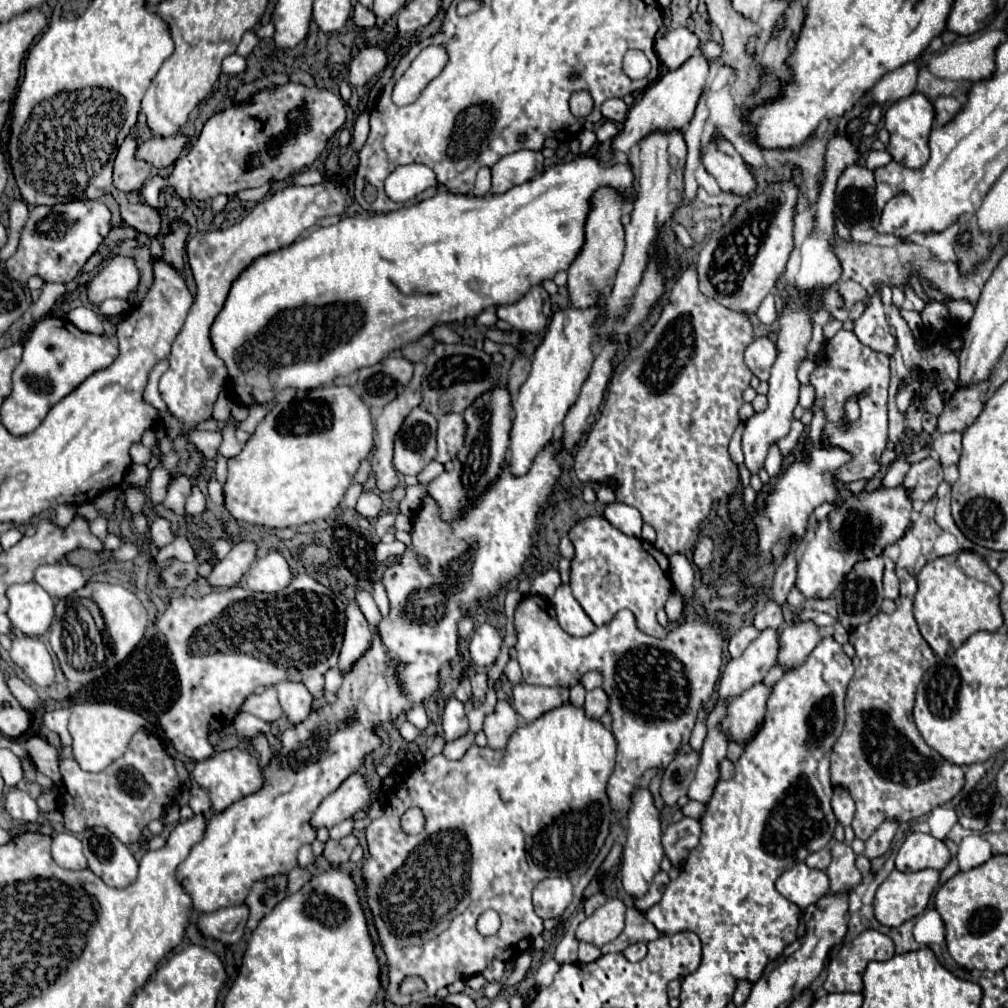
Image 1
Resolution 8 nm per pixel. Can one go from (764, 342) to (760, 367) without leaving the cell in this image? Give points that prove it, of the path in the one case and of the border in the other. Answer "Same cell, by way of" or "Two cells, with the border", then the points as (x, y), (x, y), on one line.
Same cell, by way of (763, 359)

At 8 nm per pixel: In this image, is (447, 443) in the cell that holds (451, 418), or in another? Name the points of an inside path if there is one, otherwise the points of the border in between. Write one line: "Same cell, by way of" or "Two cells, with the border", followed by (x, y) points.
Same cell, by way of (458, 434)

